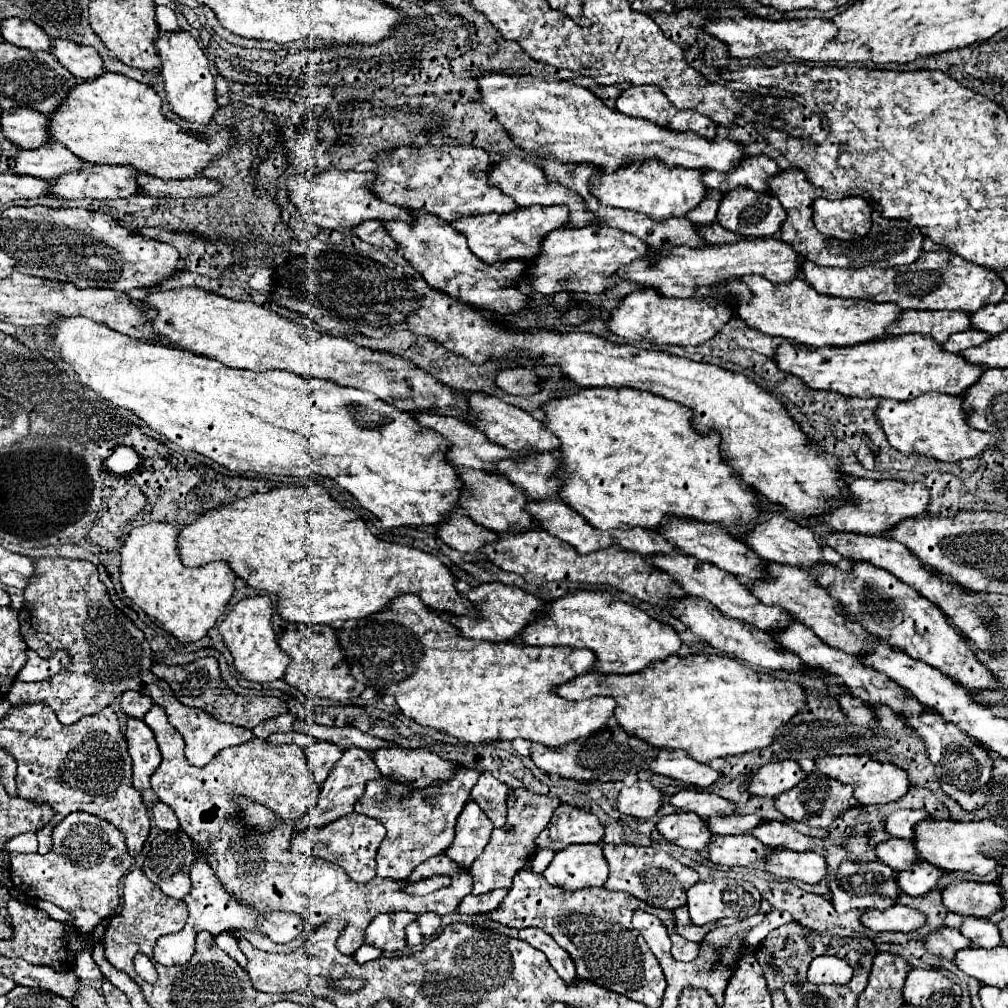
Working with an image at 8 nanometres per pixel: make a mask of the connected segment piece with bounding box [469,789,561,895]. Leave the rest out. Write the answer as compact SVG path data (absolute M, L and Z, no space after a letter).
M515 789L509 799L509 817L505 827L501 829L493 829L487 847L483 849L483 853L473 861L469 873L473 877L473 889L471 895L483 895L487 891L493 889L509 889L511 881L515 877L515 873L519 869L523 869L529 859L535 853L535 839L537 835L547 827L553 811L559 807L559 799L555 797L543 797L543 795L535 795L527 789Z

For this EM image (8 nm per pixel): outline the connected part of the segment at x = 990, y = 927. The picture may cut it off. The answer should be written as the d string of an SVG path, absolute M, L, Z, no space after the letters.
M963 917L961 929L959 929L975 947L997 947L1001 943L1001 935L995 923L989 919L979 919L979 917Z

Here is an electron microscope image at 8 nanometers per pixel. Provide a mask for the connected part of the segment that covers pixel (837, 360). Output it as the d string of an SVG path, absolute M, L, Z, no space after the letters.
M899 335L895 339L877 339L851 347L807 347L795 341L785 341L777 347L773 361L785 373L791 373L807 387L833 391L845 397L879 397L909 401L929 391L947 395L963 395L977 381L983 367L963 361L959 355L943 351L931 337Z

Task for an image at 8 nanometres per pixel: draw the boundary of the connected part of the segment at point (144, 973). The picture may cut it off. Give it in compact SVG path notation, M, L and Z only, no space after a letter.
M139 953L139 955L135 957L135 969L137 969L137 973L139 973L147 983L155 983L155 981L157 981L157 971L155 971L155 967L153 967L153 963L151 963L151 959L149 959L147 955Z

